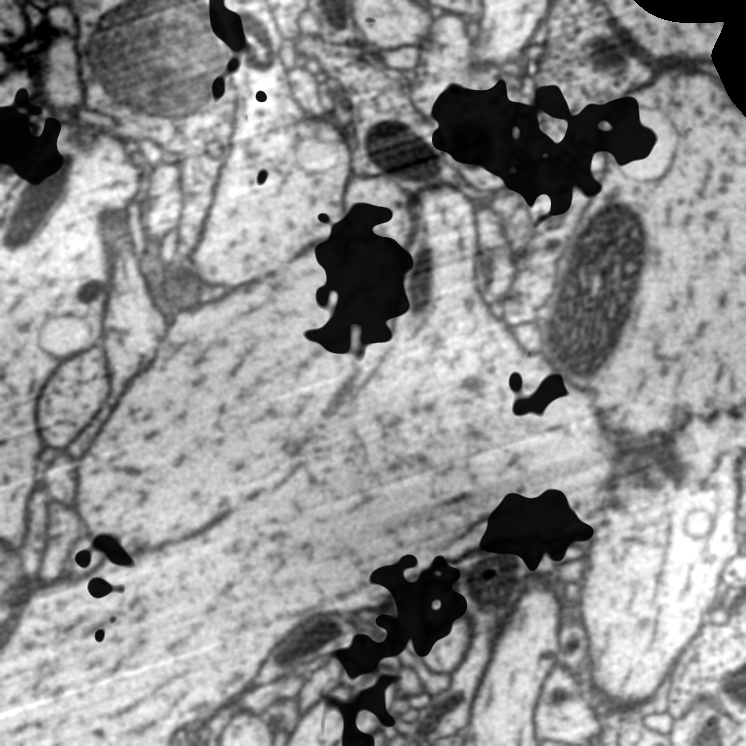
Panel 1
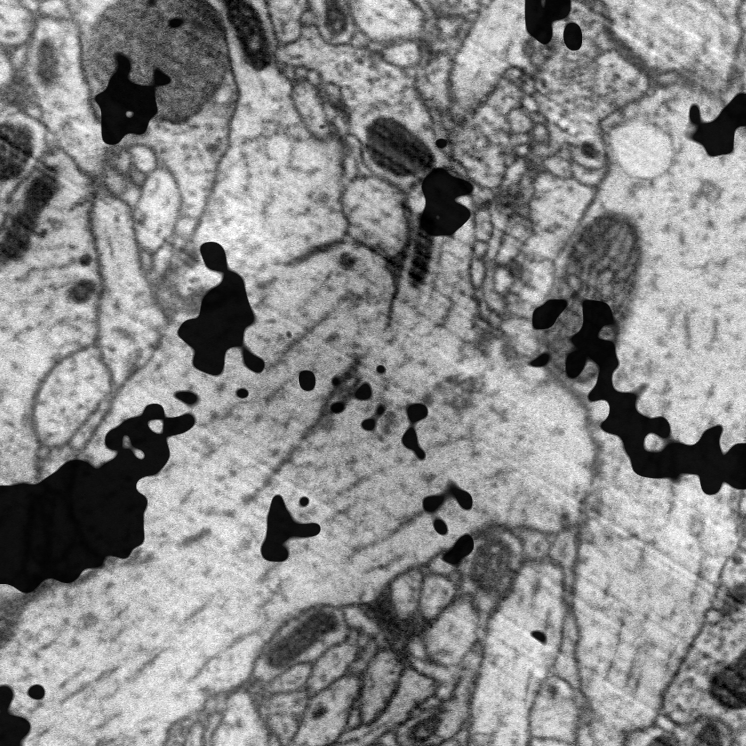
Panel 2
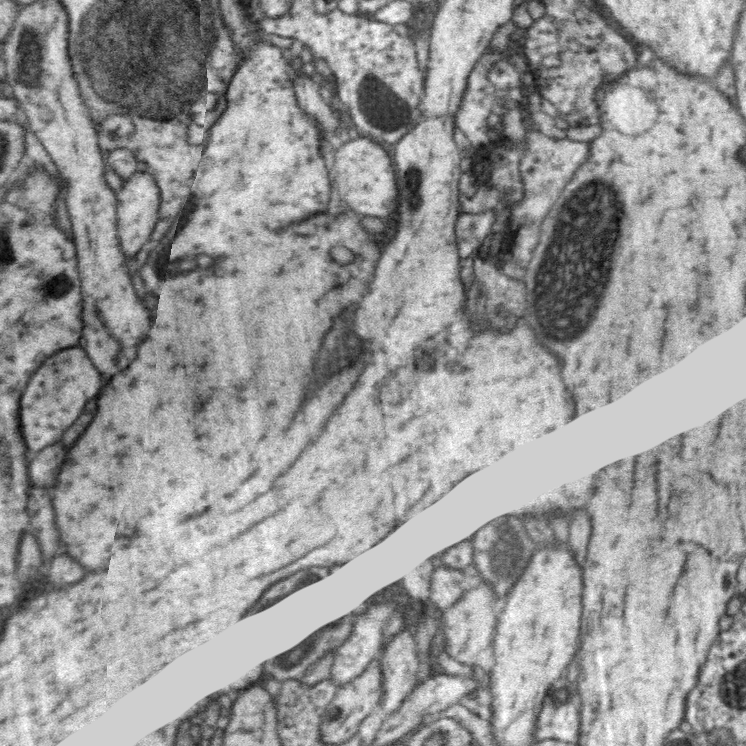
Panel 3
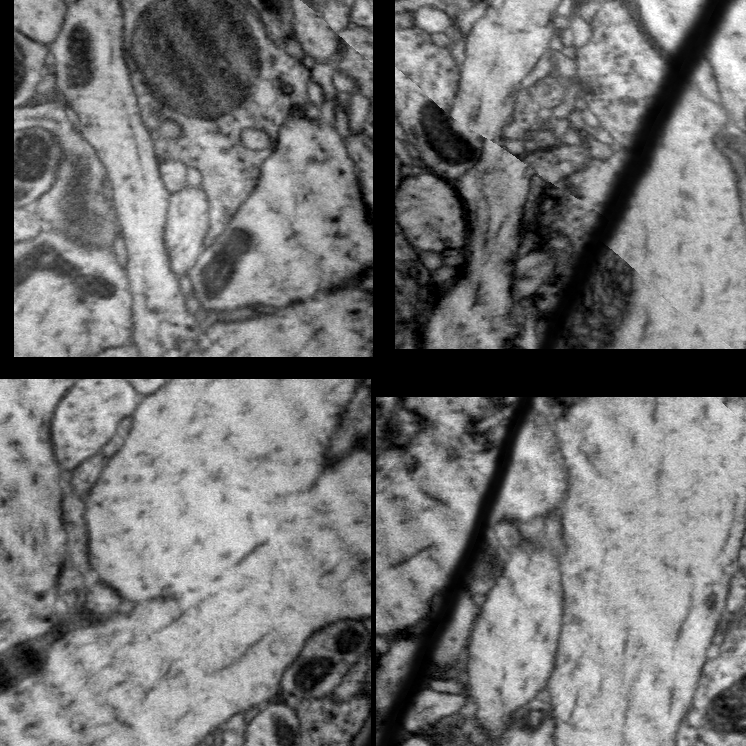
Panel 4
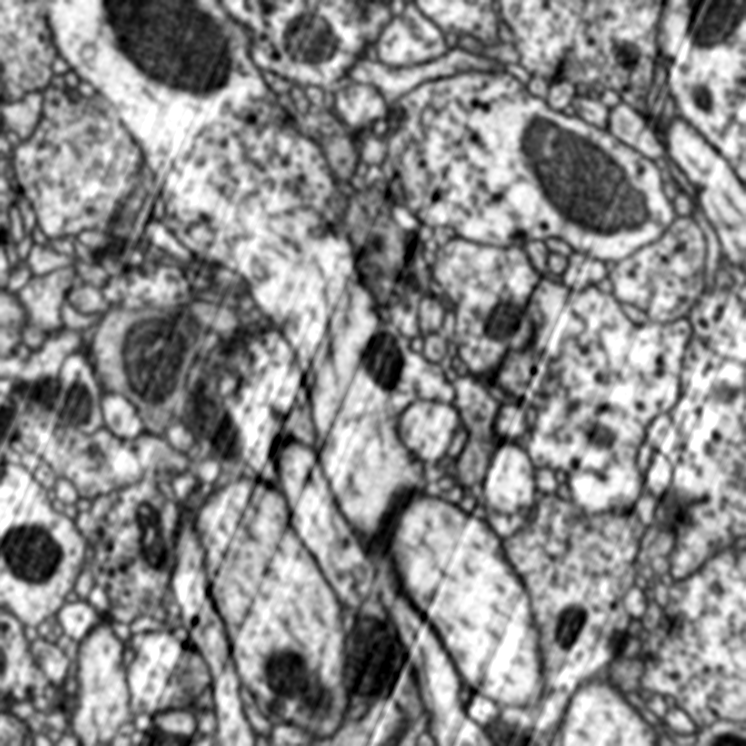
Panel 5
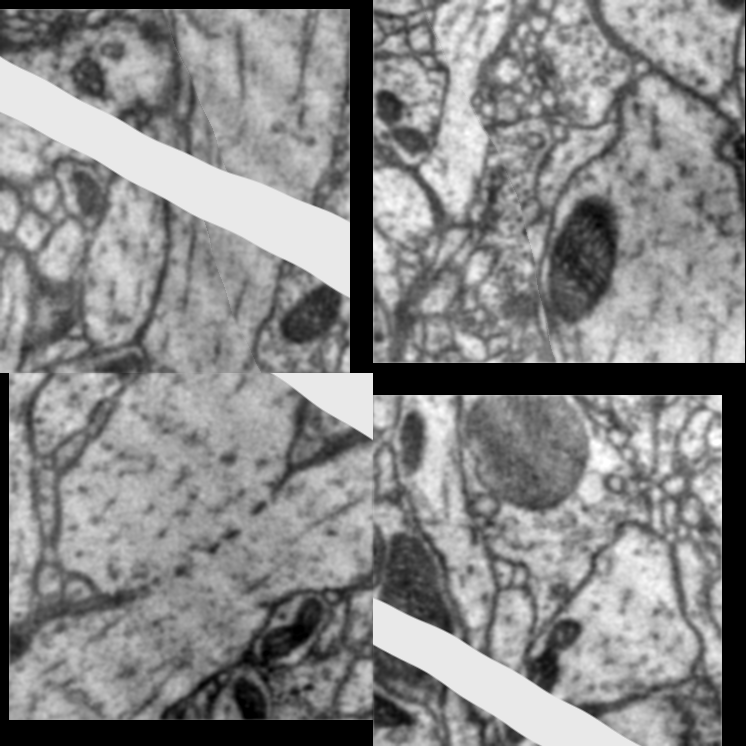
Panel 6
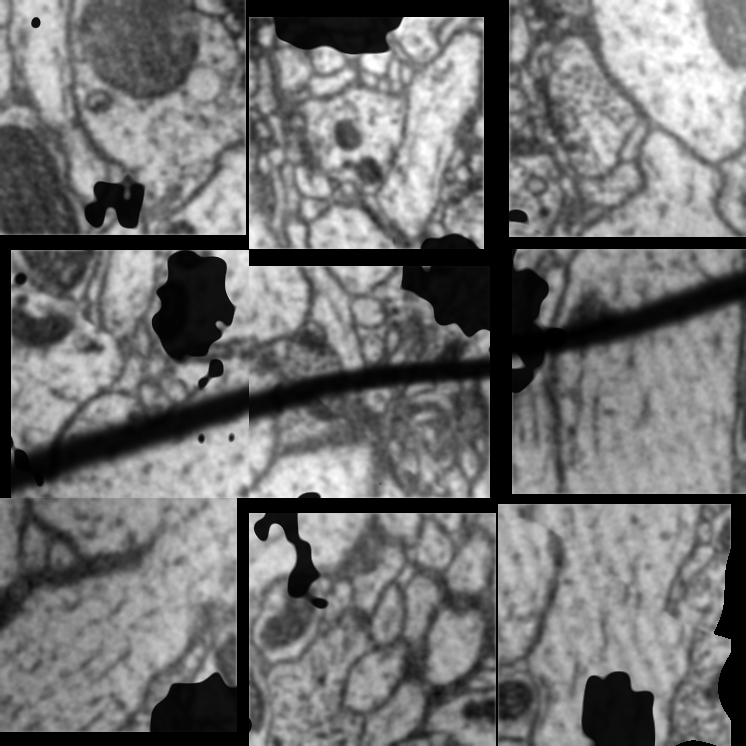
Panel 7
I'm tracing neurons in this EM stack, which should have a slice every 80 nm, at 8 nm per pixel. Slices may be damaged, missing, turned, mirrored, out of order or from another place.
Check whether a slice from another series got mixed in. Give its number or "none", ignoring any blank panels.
5

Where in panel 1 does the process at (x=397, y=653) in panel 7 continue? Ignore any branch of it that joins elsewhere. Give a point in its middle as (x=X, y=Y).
(x=328, y=722)

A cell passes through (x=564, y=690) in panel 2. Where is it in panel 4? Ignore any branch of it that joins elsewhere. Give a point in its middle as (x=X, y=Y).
(x=531, y=740)

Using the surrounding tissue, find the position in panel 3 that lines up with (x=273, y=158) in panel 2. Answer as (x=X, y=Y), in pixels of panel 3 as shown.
(x=266, y=124)

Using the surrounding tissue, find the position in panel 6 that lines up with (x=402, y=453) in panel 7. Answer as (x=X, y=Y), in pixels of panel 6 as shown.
(x=33, y=140)

